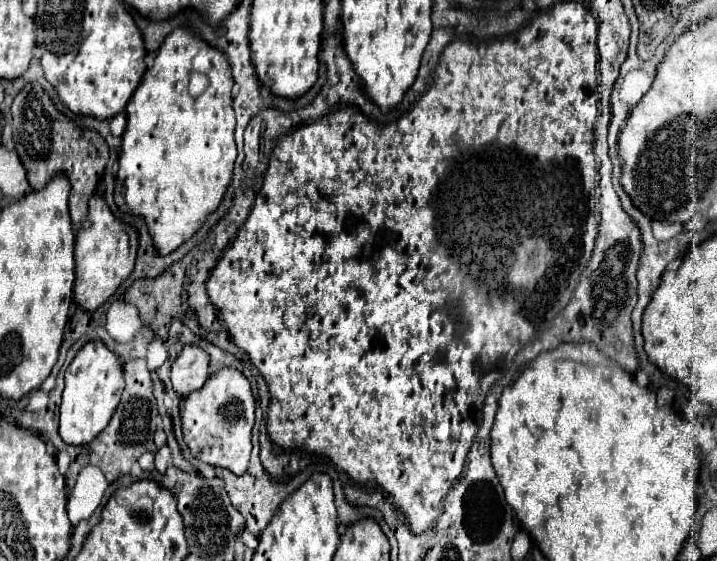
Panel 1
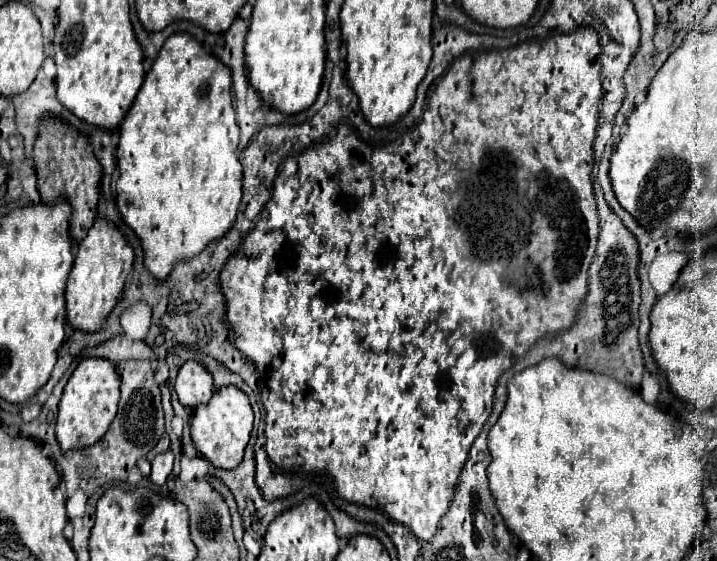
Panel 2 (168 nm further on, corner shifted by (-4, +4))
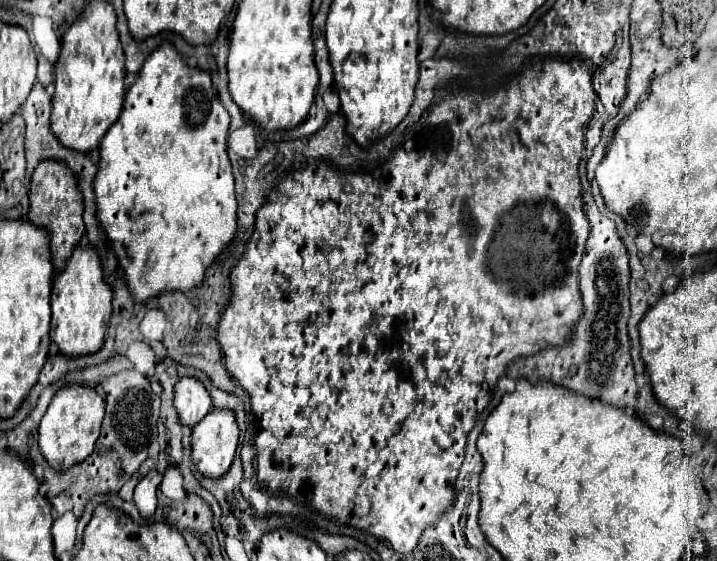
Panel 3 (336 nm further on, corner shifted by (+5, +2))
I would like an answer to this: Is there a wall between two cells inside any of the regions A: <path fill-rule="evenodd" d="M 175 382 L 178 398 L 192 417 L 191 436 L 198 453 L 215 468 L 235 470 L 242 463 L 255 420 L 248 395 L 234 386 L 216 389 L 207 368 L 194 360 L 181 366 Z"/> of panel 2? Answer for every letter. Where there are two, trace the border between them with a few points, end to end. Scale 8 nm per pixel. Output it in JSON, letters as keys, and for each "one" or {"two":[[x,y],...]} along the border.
{"A":{"two":[[217,389],[206,403],[202,403],[190,412]]}}

